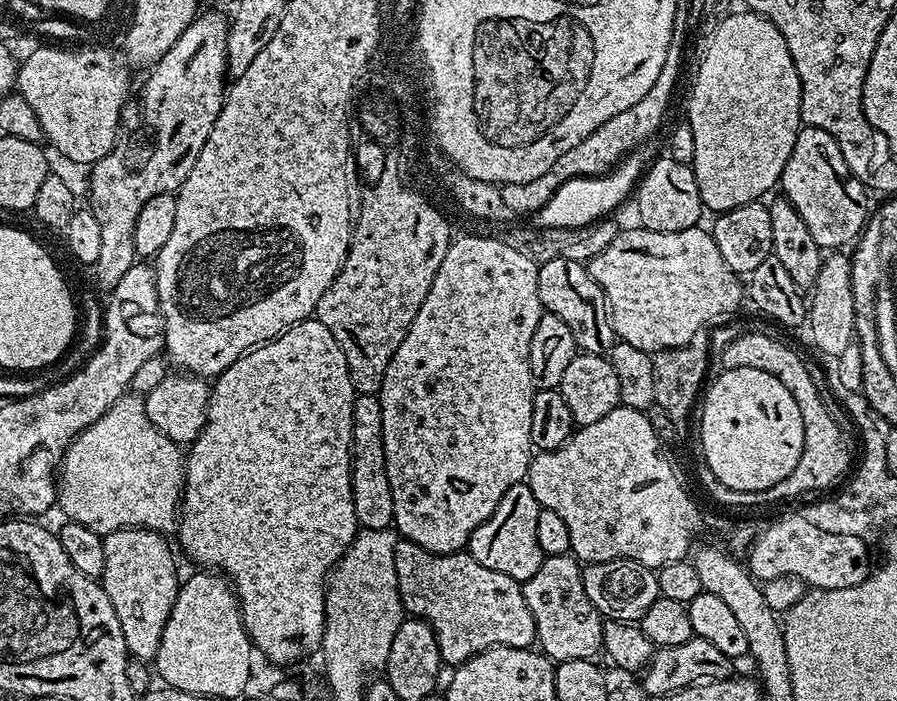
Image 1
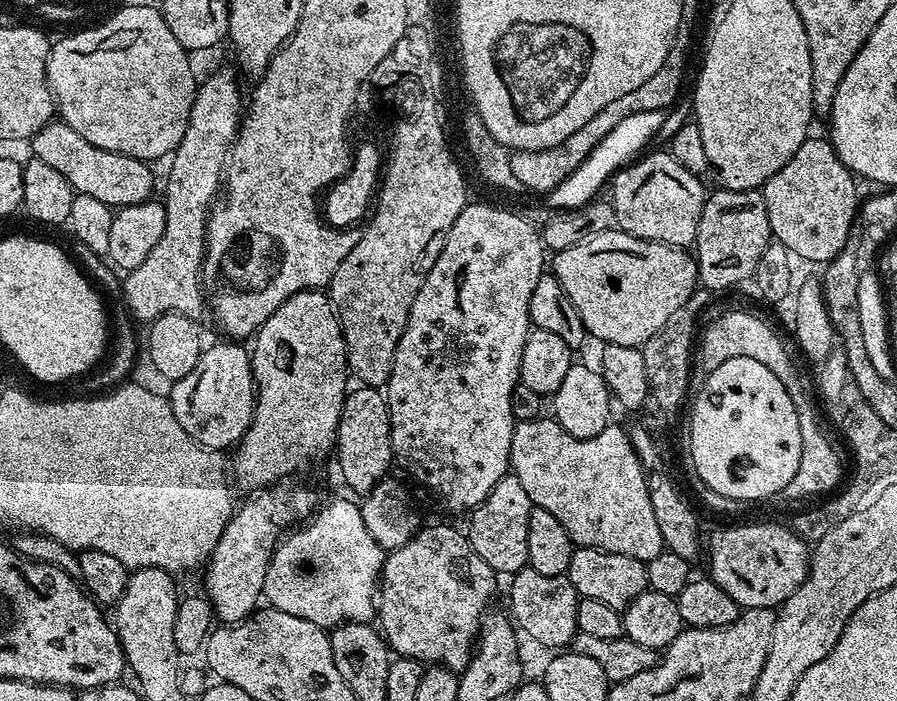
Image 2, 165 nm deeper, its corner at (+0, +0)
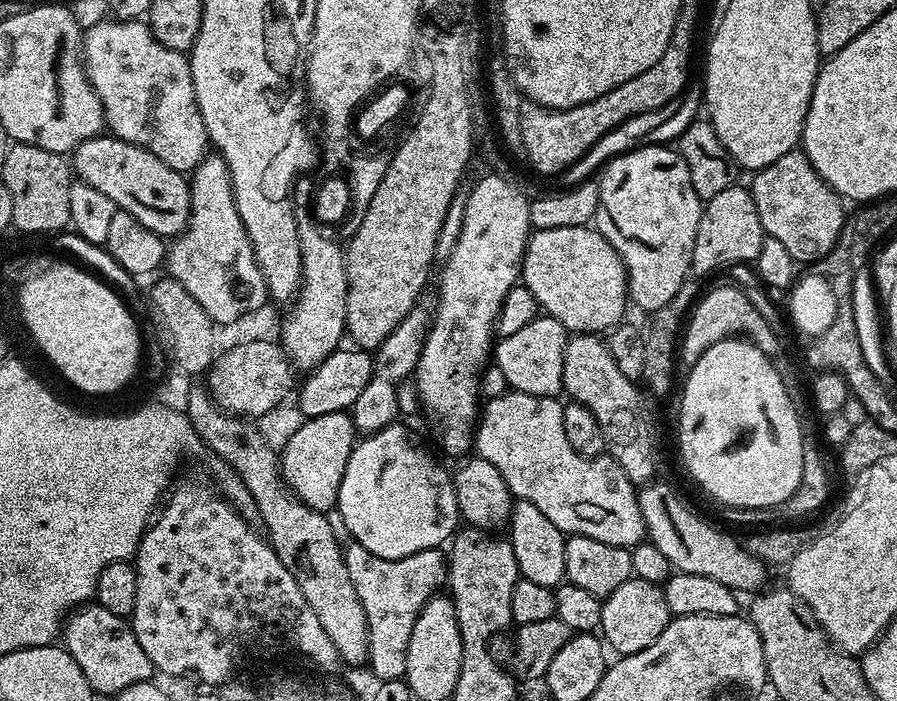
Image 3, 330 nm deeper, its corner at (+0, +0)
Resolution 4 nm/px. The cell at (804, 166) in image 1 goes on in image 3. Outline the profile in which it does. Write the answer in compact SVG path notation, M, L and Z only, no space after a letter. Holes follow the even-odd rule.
M793 150L782 154L778 162L770 162L770 166L759 169L753 176L756 177L750 183L750 191L765 233L778 238L801 265L831 257L846 221L846 204L816 173L806 153Z

